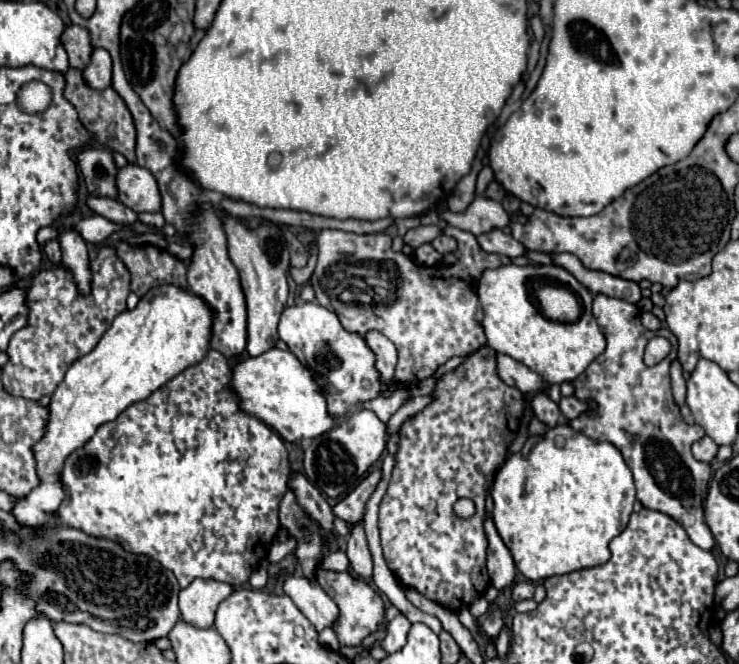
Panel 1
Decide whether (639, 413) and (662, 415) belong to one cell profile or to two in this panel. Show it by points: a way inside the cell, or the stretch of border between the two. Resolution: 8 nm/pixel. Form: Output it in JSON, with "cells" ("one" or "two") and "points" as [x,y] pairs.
{"cells":"one","points":[[650,416]]}

